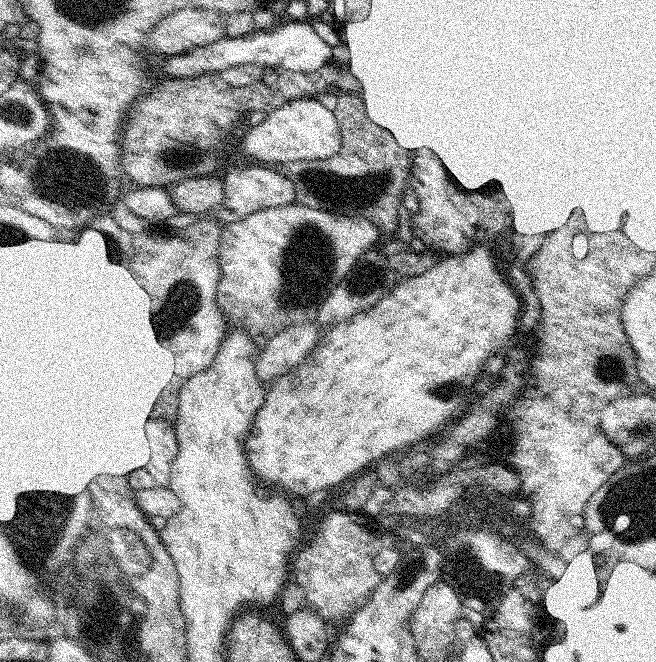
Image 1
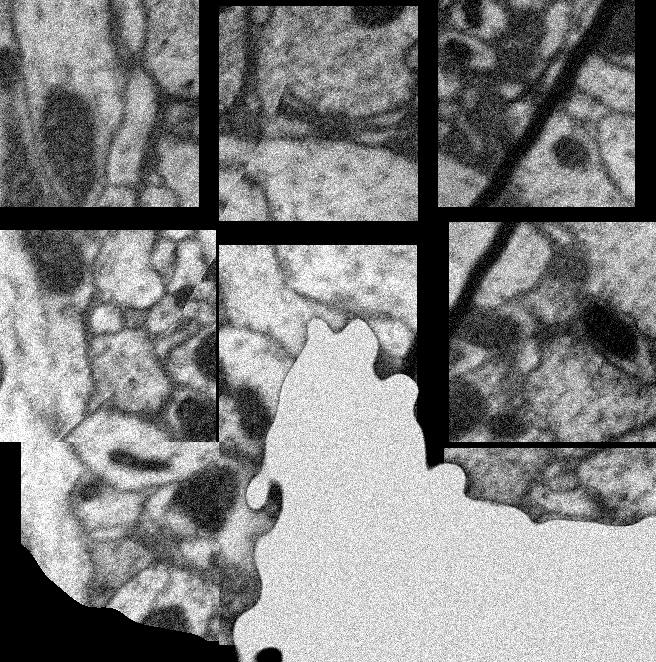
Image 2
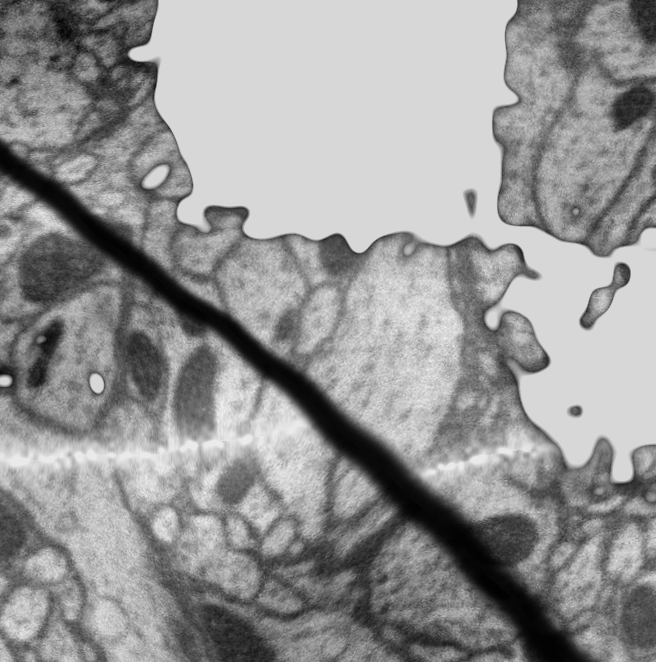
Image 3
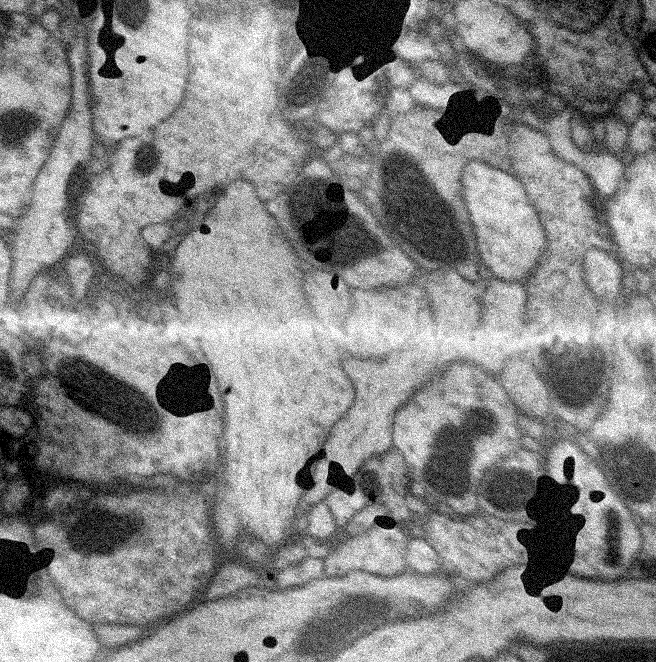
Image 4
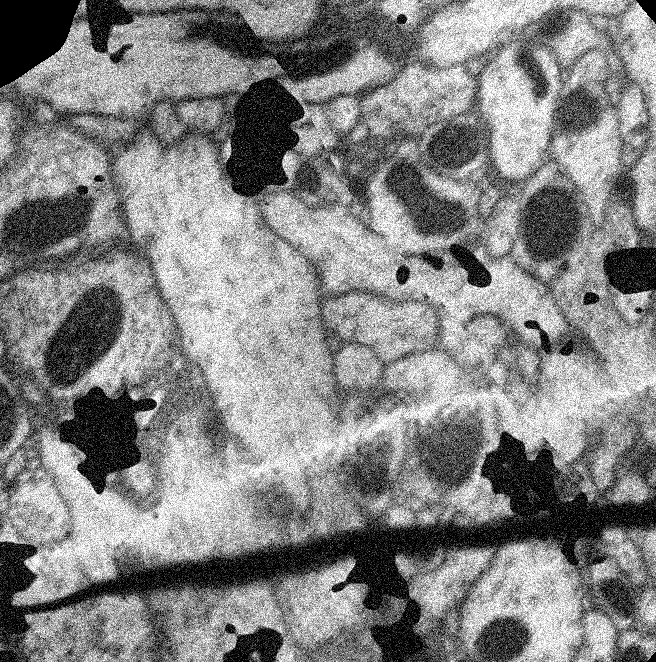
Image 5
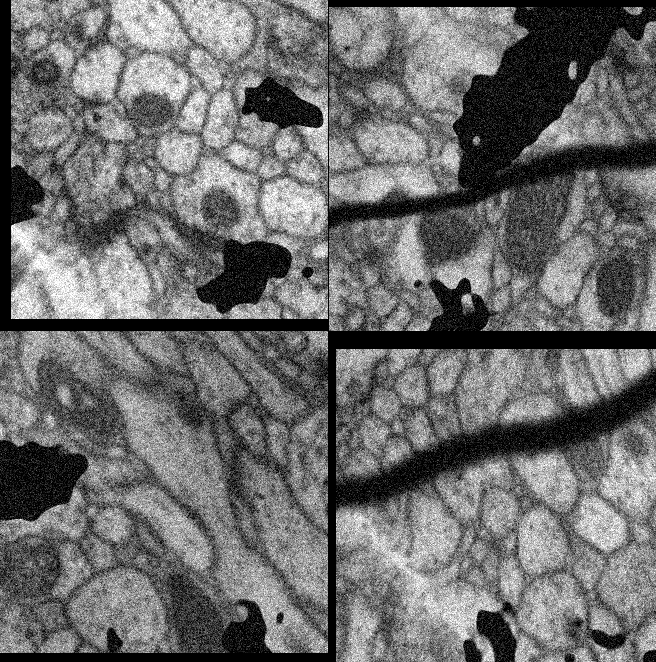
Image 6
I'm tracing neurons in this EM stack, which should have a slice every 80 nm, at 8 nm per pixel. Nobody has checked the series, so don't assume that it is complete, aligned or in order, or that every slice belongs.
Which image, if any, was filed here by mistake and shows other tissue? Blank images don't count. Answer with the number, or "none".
6

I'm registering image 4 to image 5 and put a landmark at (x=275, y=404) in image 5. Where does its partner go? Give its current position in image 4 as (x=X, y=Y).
(x=224, y=262)

